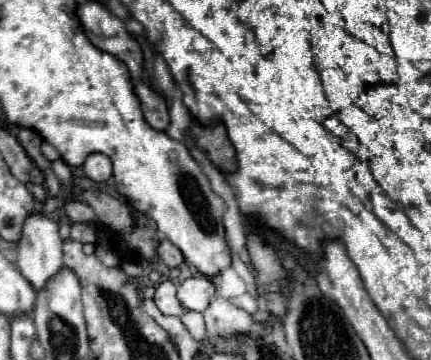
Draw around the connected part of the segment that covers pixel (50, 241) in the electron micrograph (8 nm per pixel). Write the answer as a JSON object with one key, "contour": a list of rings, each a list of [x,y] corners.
{"contour":[[[30,213],[24,221],[22,239],[18,241],[16,251],[16,265],[20,273],[36,291],[40,291],[44,283],[64,265],[58,223],[42,213]]]}

